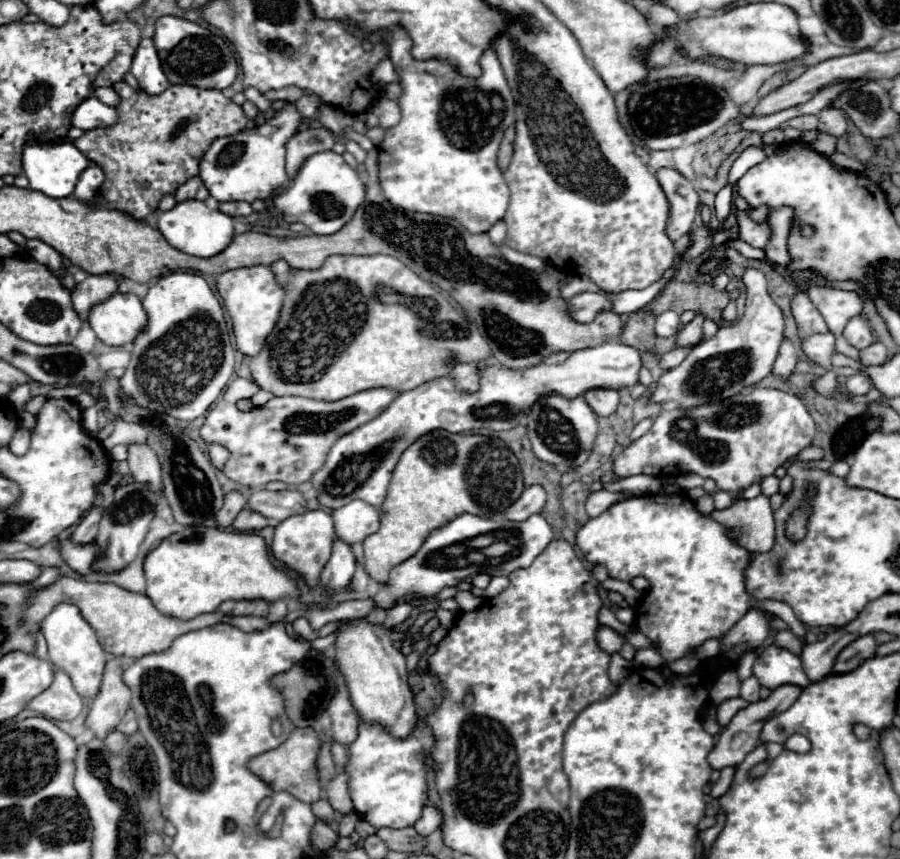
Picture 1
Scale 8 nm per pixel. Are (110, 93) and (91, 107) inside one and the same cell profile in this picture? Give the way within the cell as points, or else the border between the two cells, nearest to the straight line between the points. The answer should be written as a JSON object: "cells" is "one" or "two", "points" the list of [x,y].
{"cells":"two","points":[[93,95],[96,98],[98,98],[98,100],[101,100],[104,104],[107,104],[108,106],[117,107]]}

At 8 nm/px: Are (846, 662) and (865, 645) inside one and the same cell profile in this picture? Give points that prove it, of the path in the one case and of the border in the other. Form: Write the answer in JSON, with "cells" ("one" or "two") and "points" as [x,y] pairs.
{"cells":"one","points":[[851,663]]}

